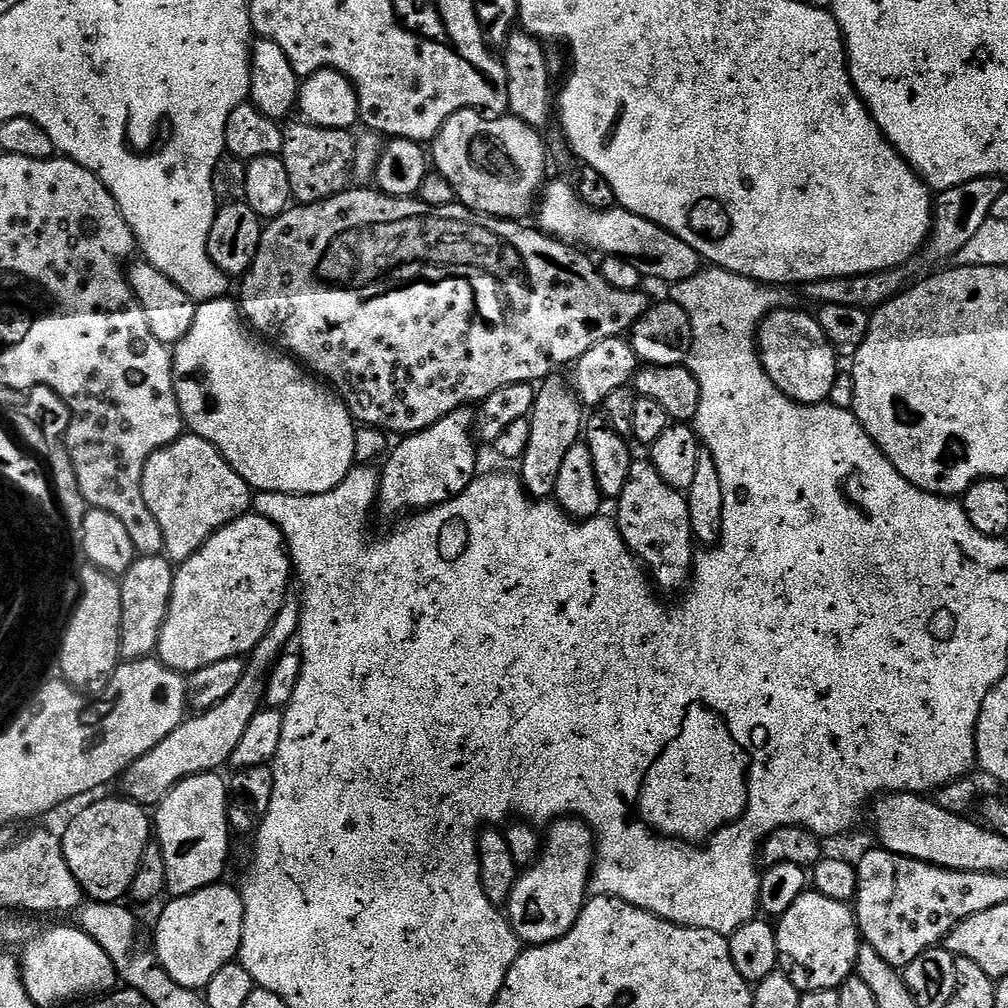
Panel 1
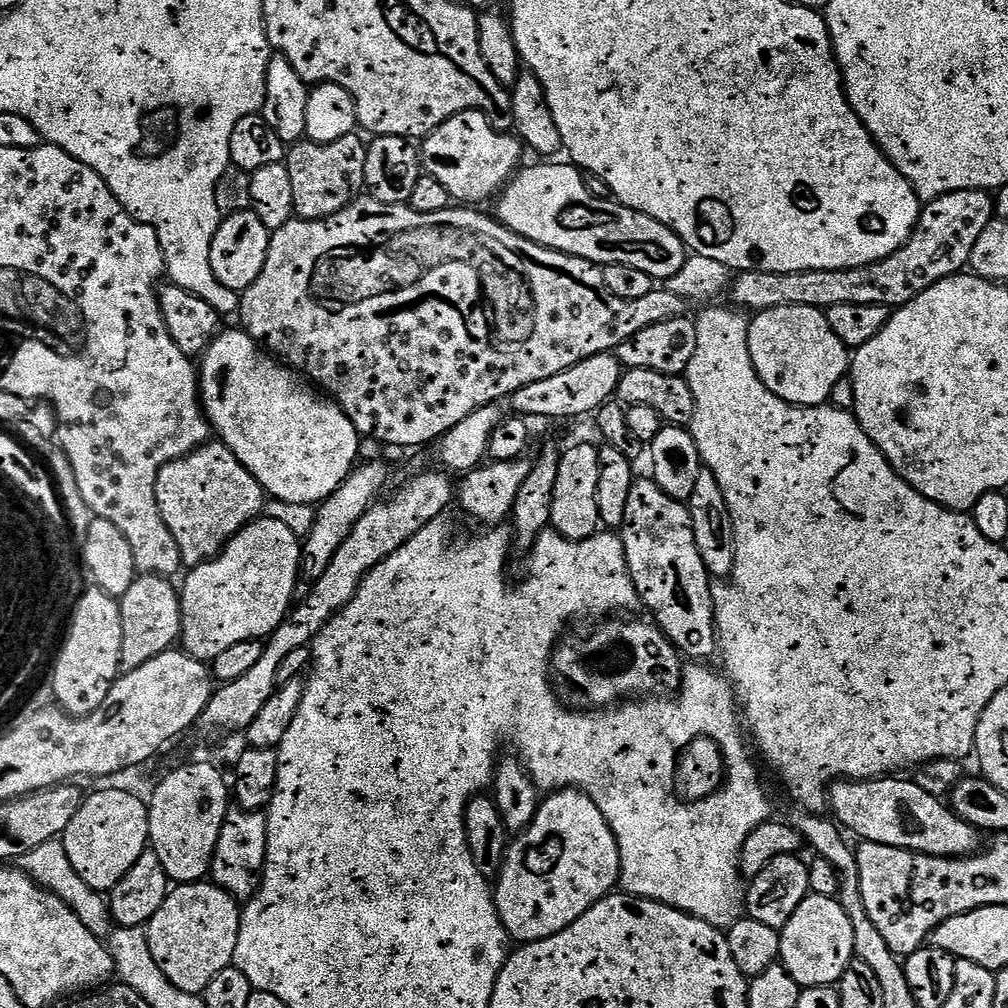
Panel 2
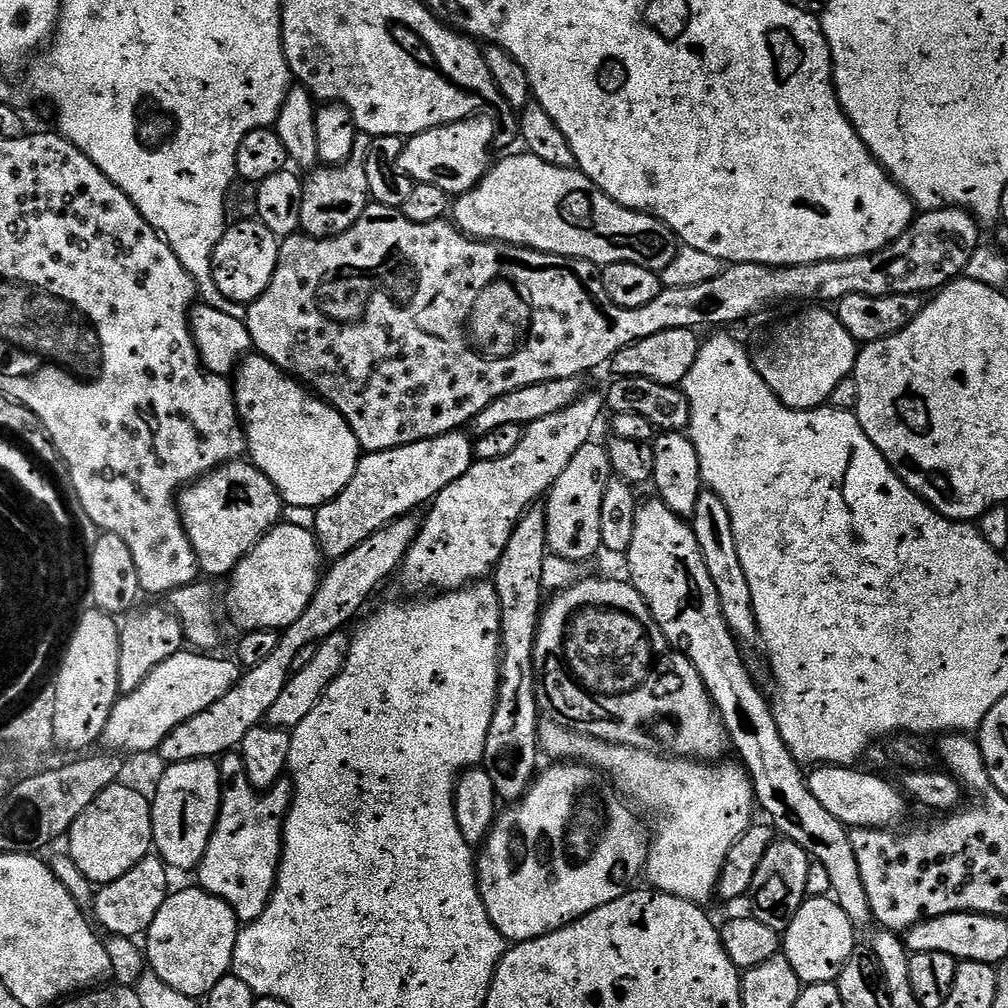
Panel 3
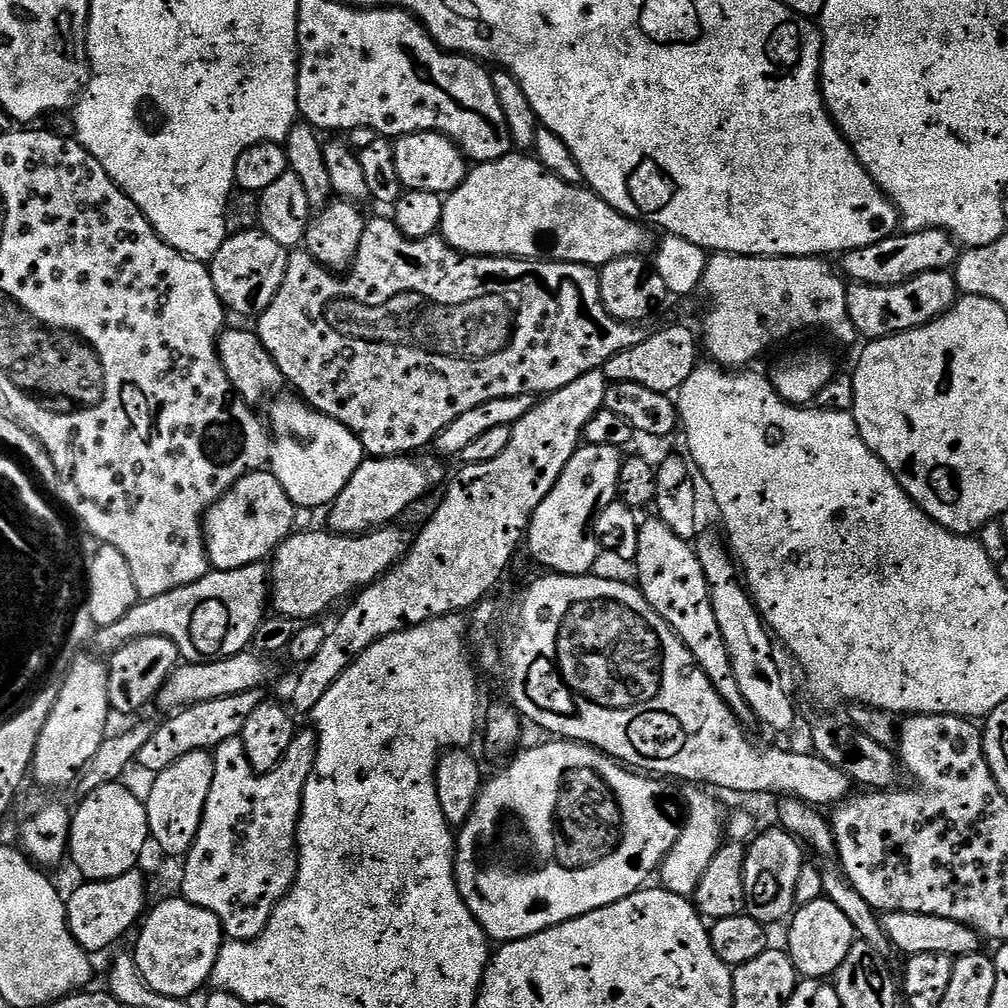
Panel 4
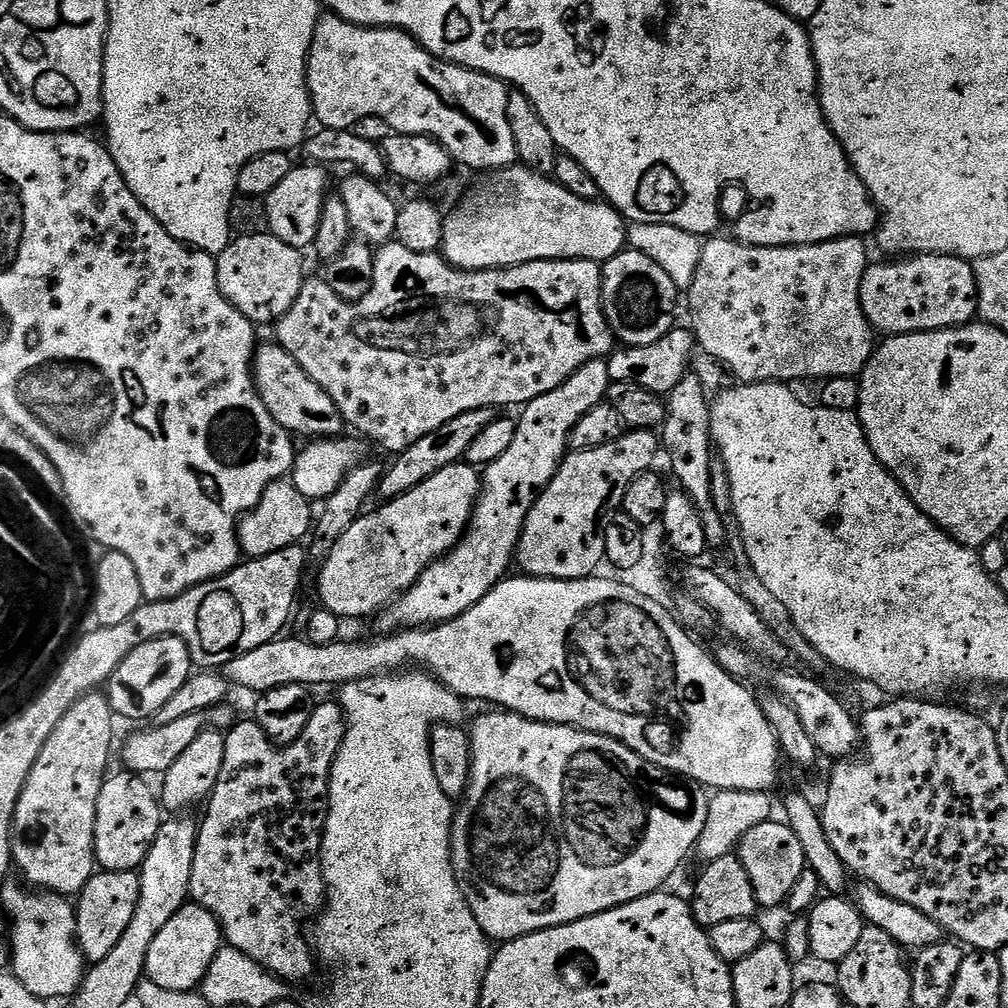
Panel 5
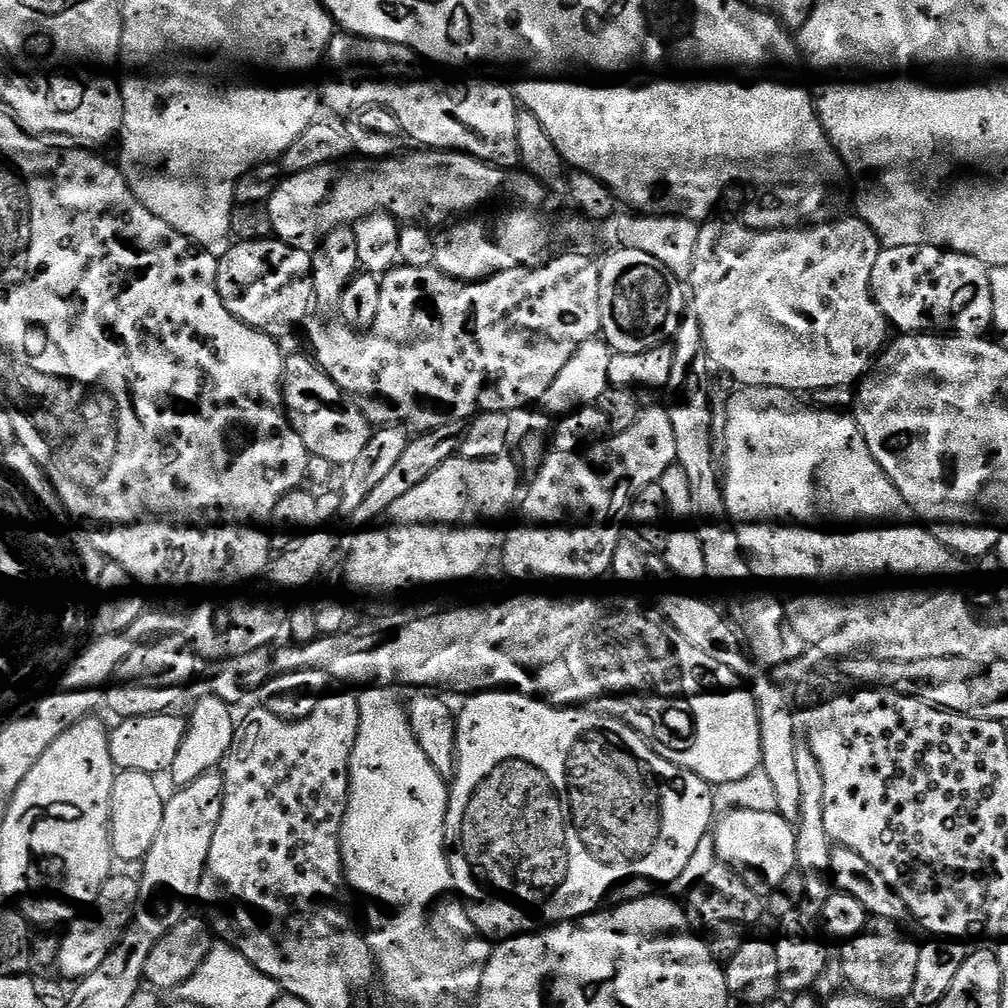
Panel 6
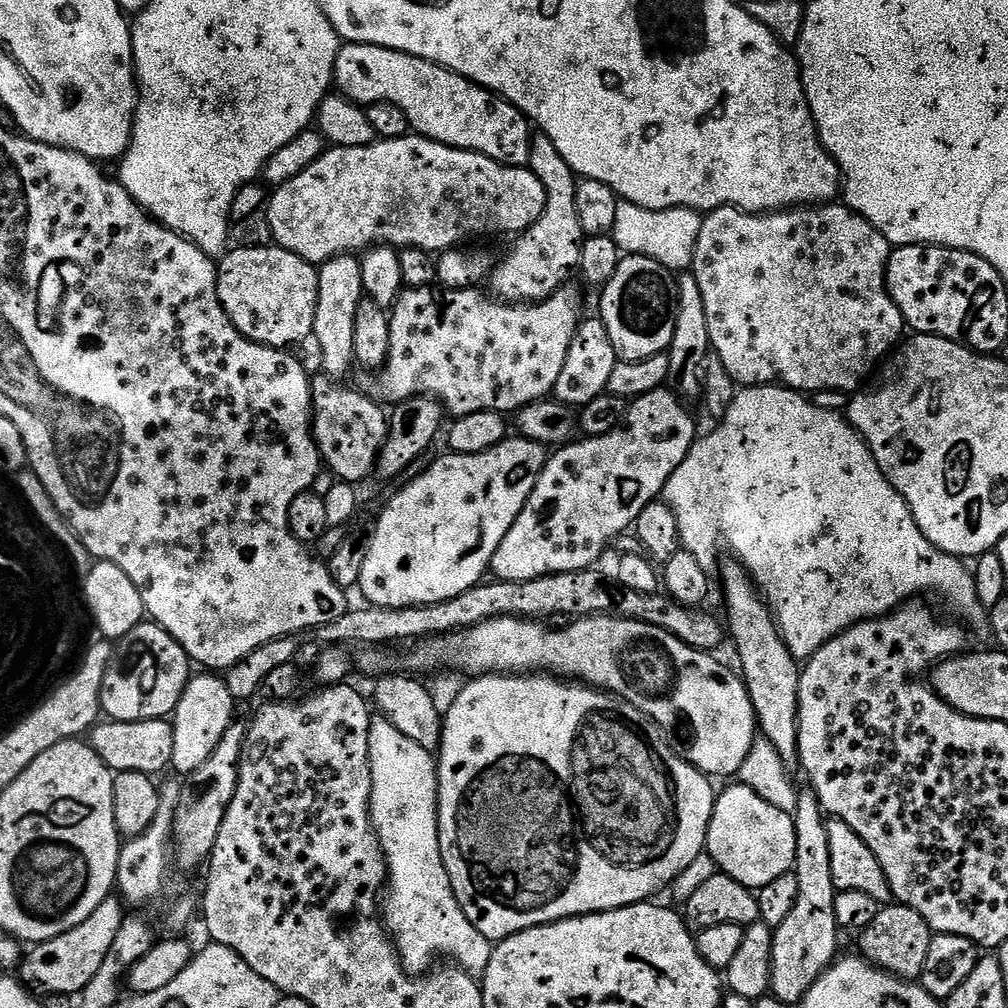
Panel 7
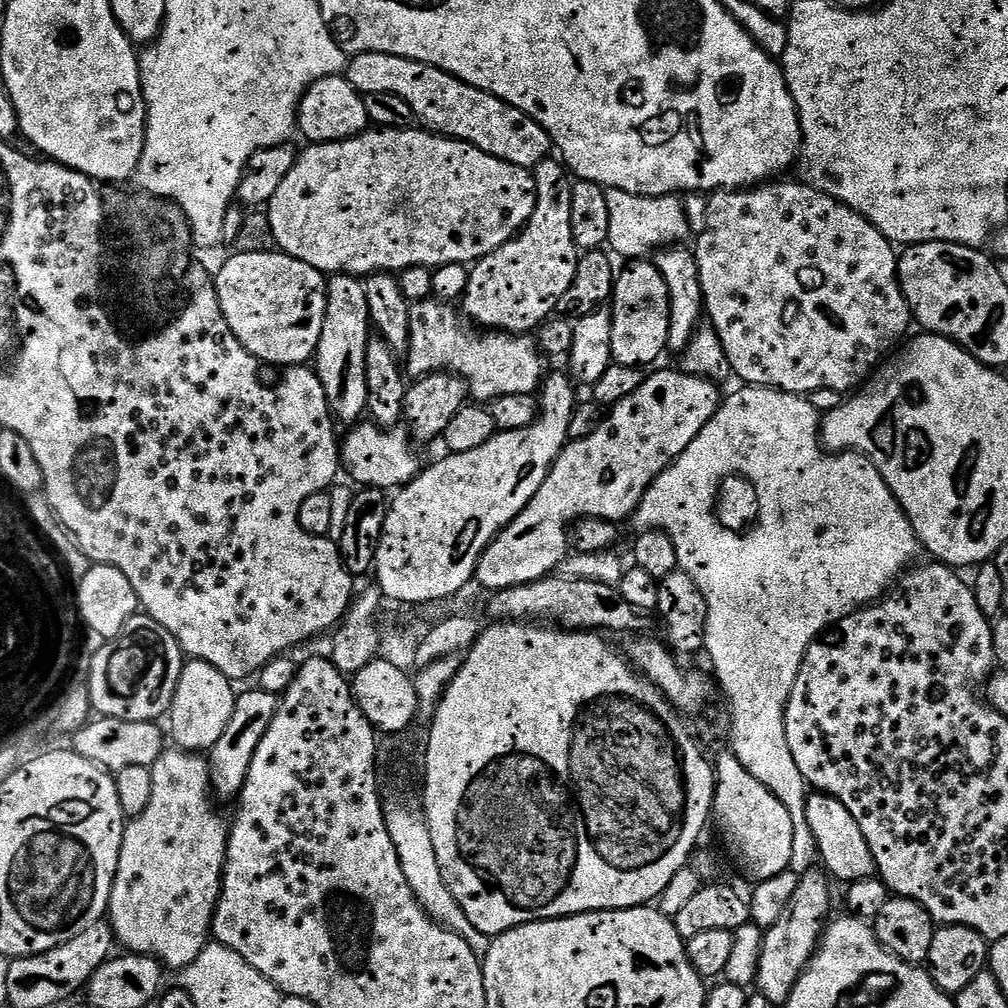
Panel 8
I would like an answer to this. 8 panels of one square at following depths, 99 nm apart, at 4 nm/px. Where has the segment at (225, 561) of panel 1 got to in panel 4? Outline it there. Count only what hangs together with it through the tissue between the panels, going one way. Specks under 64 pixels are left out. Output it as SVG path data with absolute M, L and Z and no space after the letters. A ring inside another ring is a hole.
M380 527L363 535L307 530L289 536L276 549L276 569L273 567L270 572L270 600L273 605L276 603L275 611L281 616L312 622L343 596L351 597L371 586L395 568L410 548L409 538L398 527Z

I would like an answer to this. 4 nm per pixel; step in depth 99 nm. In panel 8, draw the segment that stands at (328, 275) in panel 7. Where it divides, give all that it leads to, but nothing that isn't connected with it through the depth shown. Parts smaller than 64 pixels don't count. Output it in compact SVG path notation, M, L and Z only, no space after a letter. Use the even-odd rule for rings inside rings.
M347 274L333 275L328 280L326 322L322 322L322 338L316 347L314 371L326 390L333 417L341 425L344 423L344 426L355 425L363 417L360 415L368 412L366 346L369 335L370 321L364 280Z

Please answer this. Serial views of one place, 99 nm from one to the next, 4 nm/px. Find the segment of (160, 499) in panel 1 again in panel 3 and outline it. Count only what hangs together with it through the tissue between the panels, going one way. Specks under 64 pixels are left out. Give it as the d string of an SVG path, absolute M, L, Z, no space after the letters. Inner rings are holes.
M244 458L192 481L179 493L178 507L199 571L208 576L227 577L242 557L252 552L256 543L282 520L282 501L274 482Z

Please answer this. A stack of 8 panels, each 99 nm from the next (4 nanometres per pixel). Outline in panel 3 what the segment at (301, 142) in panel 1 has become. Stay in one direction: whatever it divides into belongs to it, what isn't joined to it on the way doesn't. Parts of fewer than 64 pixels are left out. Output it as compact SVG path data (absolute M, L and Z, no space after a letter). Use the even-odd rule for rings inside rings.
M357 135L354 150L345 164L317 166L307 173L302 190L300 232L316 240L328 240L342 234L362 218L370 203L370 182L366 178L366 162L373 137Z

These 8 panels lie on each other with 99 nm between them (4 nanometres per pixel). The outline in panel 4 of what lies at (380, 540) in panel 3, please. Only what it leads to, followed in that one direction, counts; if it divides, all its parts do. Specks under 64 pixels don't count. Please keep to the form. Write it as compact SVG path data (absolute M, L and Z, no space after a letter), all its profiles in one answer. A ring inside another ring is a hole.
M260 690L243 692L226 698L207 700L201 704L190 704L179 709L175 714L169 715L172 717L164 725L161 723L157 727L145 748L145 757L148 756L146 765L159 774L186 754L214 750L222 742L234 736L240 736L246 722L250 719L250 714L254 714L254 710L258 710L258 706L265 703L264 694Z

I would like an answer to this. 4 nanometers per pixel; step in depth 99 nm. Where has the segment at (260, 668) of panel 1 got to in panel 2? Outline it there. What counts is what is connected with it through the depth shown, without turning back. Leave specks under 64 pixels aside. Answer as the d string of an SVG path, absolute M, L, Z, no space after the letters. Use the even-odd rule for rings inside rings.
M380 462L363 464L361 463L354 468L351 475L344 480L342 486L317 507L315 522L311 530L306 534L301 549L299 578L296 582L295 599L297 601L302 601L308 597L313 586L317 584L318 578L322 578L326 572L326 567L333 560L338 547L342 546L342 542L351 534L353 526L358 522L358 518L383 493L381 491L388 482L387 466Z

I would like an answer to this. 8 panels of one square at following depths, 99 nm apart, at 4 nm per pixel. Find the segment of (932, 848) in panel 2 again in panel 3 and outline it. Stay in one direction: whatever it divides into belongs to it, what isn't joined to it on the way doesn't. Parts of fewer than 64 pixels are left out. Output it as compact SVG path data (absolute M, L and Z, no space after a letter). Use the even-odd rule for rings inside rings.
M816 766L807 773L810 794L818 798L829 814L851 830L854 828L892 828L900 826L908 816L908 804L903 791L895 783L880 776L863 776L856 766Z

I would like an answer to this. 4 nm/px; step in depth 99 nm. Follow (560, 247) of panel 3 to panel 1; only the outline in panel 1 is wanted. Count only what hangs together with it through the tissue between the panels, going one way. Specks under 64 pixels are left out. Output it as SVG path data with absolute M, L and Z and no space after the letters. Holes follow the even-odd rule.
M556 180L551 184L552 181L543 189L538 200L539 231L573 246L593 248L588 249L593 253L626 258L626 262L638 266L641 277L665 280L665 285L668 286L682 282L701 271L702 261L694 249L686 246L682 238L667 232L662 226L619 206L611 206L605 212L595 212L586 201L576 197L575 190L566 181Z

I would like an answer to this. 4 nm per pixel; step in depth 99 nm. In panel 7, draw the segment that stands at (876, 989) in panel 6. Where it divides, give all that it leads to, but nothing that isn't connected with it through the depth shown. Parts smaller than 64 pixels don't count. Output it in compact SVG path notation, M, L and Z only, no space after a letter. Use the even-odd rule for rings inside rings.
M899 902L889 903L881 907L880 913L859 933L859 955L869 964L888 972L891 976L898 976L902 980L919 981L922 965L926 963L926 953L930 950L930 942L934 933L932 927L918 914L918 910L906 907Z

